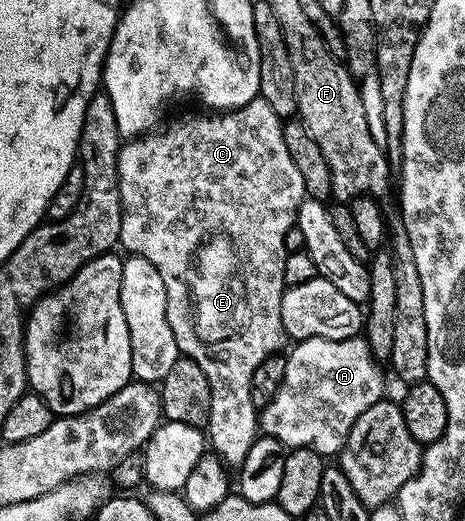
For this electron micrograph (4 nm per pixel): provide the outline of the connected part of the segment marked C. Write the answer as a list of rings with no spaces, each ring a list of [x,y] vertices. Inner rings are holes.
[[[256,97],[235,111],[203,114],[207,115],[199,115],[196,119],[183,119],[180,123],[169,124],[170,122],[168,122],[162,129],[156,129],[142,137],[132,138],[120,146],[119,200],[123,212],[121,213],[119,243],[121,247],[124,247],[124,252],[145,257],[145,261],[149,261],[153,265],[153,269],[157,269],[157,273],[161,273],[161,281],[165,281],[169,329],[173,329],[173,337],[177,337],[179,354],[197,361],[197,365],[201,365],[201,369],[205,369],[205,377],[209,377],[211,416],[205,431],[209,436],[210,446],[211,443],[215,446],[212,447],[214,454],[218,455],[228,468],[238,469],[242,467],[249,449],[255,444],[257,438],[257,409],[253,405],[253,397],[251,396],[253,369],[257,369],[257,365],[261,365],[261,361],[265,361],[265,357],[276,354],[282,348],[279,346],[282,345],[283,339],[285,340],[285,332],[281,325],[281,297],[285,290],[283,278],[285,277],[285,257],[288,254],[285,249],[285,235],[287,230],[296,226],[299,204],[303,202],[305,192],[301,173],[297,173],[297,165],[293,165],[293,157],[289,157],[289,149],[285,149],[284,120],[280,119],[277,113],[273,113],[273,105],[269,105],[261,97]],[[209,229],[227,229],[227,231],[213,231],[213,235],[201,235],[201,231],[209,231]],[[183,277],[245,277],[247,285],[249,285],[249,301],[251,301],[251,311],[253,311],[253,333],[245,335],[241,339],[225,339],[225,343],[221,343],[221,345],[211,345],[211,347],[201,345],[187,325],[187,291],[183,285]]]

